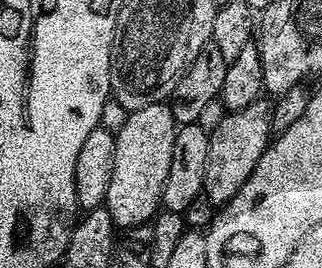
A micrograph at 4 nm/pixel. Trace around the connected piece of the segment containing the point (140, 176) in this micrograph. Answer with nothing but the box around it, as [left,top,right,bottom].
[104,103,177,231]

